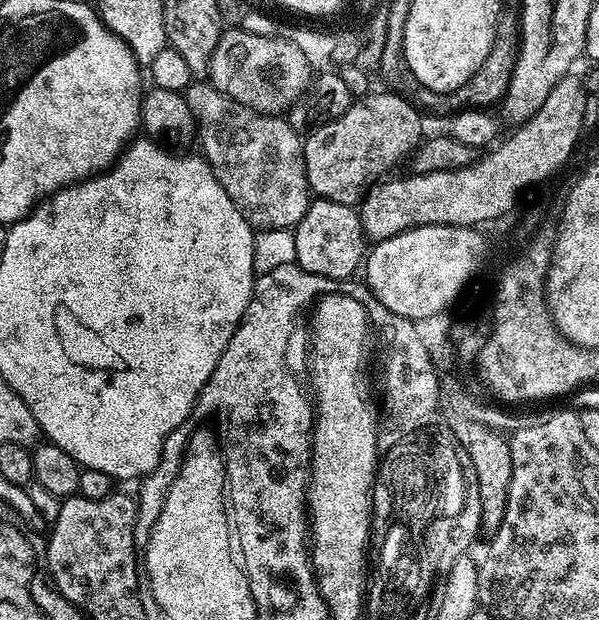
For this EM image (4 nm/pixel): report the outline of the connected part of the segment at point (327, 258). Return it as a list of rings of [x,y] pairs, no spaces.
[[[315,197],[310,207],[304,212],[304,216],[293,227],[296,240],[296,265],[312,272],[316,276],[325,278],[349,279],[353,270],[363,265],[364,255],[368,250],[368,242],[362,232],[362,215],[355,207],[336,204],[327,198]]]

